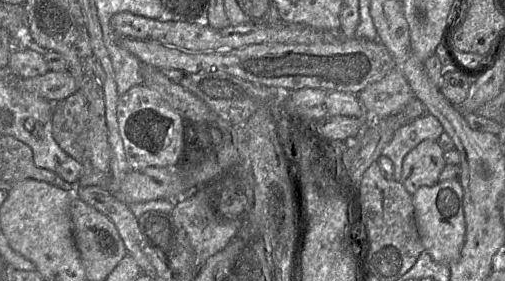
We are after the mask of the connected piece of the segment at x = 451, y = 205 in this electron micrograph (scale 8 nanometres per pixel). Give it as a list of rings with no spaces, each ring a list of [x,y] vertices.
[[[458,180],[422,186],[412,195],[414,217],[421,243],[434,261],[450,265],[459,260],[465,242],[463,190]]]

